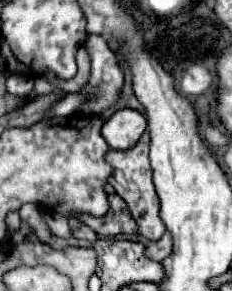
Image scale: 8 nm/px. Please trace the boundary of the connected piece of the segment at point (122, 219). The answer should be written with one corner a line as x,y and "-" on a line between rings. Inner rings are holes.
109,194
109,212
101,218
95,218
91,214
75,214
83,224
87,224
91,230
95,230
97,236
101,238
115,238
121,234
133,234
135,232
135,222
127,210
127,204
117,196

